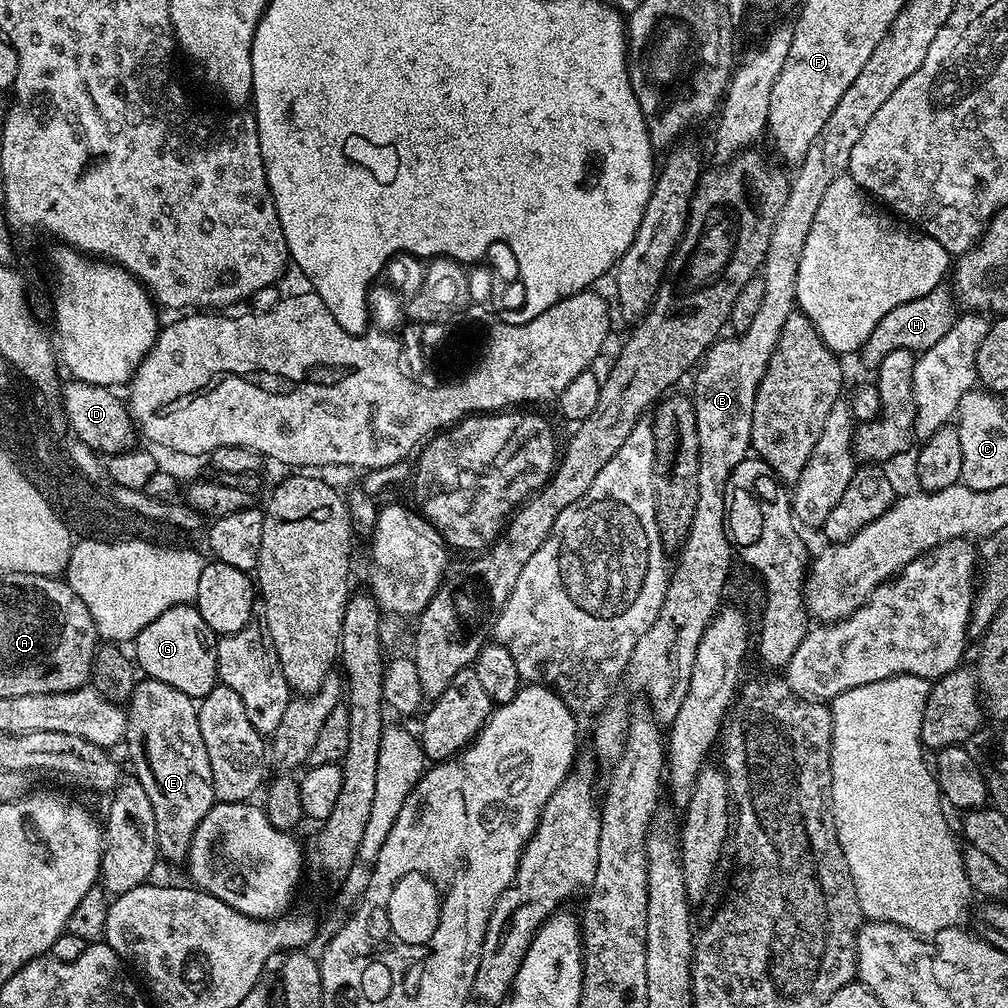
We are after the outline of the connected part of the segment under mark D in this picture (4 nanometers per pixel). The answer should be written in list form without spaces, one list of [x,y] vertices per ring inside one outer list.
[[[69,379],[67,383],[64,388],[62,413],[75,439],[81,445],[84,443],[86,447],[93,448],[96,452],[104,452],[105,457],[137,447],[138,429],[132,414],[128,410],[127,403],[123,399],[120,401],[113,389],[74,379]]]

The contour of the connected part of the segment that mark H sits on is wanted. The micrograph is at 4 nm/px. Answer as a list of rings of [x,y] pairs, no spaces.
[[[947,283],[934,286],[930,294],[922,294],[922,298],[914,298],[910,302],[902,302],[902,306],[894,306],[878,326],[874,326],[870,338],[861,346],[858,359],[868,367],[868,370],[875,370],[893,350],[910,350],[914,353],[925,352],[934,346],[946,335],[946,330],[952,328],[952,324],[958,315],[956,297],[952,295],[952,289]]]

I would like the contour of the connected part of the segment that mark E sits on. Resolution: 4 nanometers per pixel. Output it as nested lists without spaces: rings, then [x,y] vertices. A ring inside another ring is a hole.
[[[140,678],[136,681],[136,689],[132,691],[132,699],[127,701],[126,715],[128,717],[126,745],[128,744],[128,756],[132,759],[131,771],[146,790],[151,809],[154,810],[157,850],[164,860],[183,865],[187,861],[192,839],[202,818],[206,818],[212,805],[217,803],[210,770],[210,754],[206,754],[206,742],[202,742],[198,726],[197,701],[174,686],[167,685],[166,682]]]

